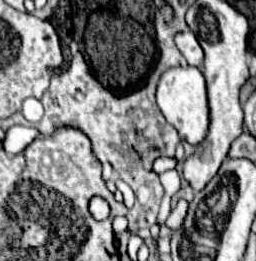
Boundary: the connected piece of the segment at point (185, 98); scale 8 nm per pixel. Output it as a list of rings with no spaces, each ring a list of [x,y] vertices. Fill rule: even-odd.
[[[176,65],[164,71],[164,75],[158,81],[156,101],[166,121],[178,129],[184,141],[188,141],[190,145],[198,145],[204,141],[208,133],[208,125],[210,125],[210,109],[208,109],[208,99],[206,99],[206,83],[198,67]]]

